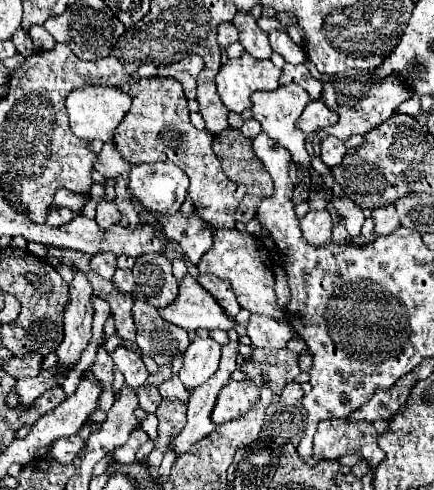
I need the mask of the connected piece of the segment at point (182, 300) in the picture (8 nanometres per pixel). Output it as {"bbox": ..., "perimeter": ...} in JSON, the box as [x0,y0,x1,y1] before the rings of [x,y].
{"bbox":[159,275,237,331],"perimeter":[[[191,275],[181,279],[177,299],[169,307],[159,309],[159,315],[185,331],[195,331],[199,327],[231,331],[237,327],[237,321],[229,317],[215,297],[211,297],[211,293],[207,293]]]}

